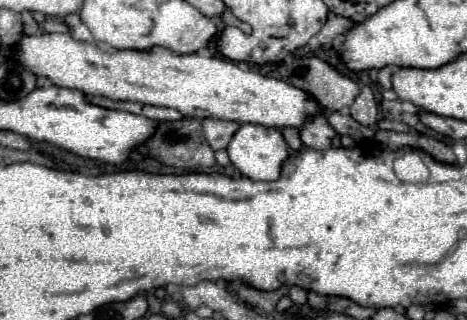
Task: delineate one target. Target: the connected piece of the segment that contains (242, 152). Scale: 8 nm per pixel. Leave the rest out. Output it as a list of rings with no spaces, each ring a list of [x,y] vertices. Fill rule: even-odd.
[[[240,124],[240,128],[234,132],[230,144],[228,144],[228,156],[230,162],[252,180],[278,180],[280,178],[280,166],[288,156],[288,146],[280,134],[278,128],[264,128],[260,124]]]

